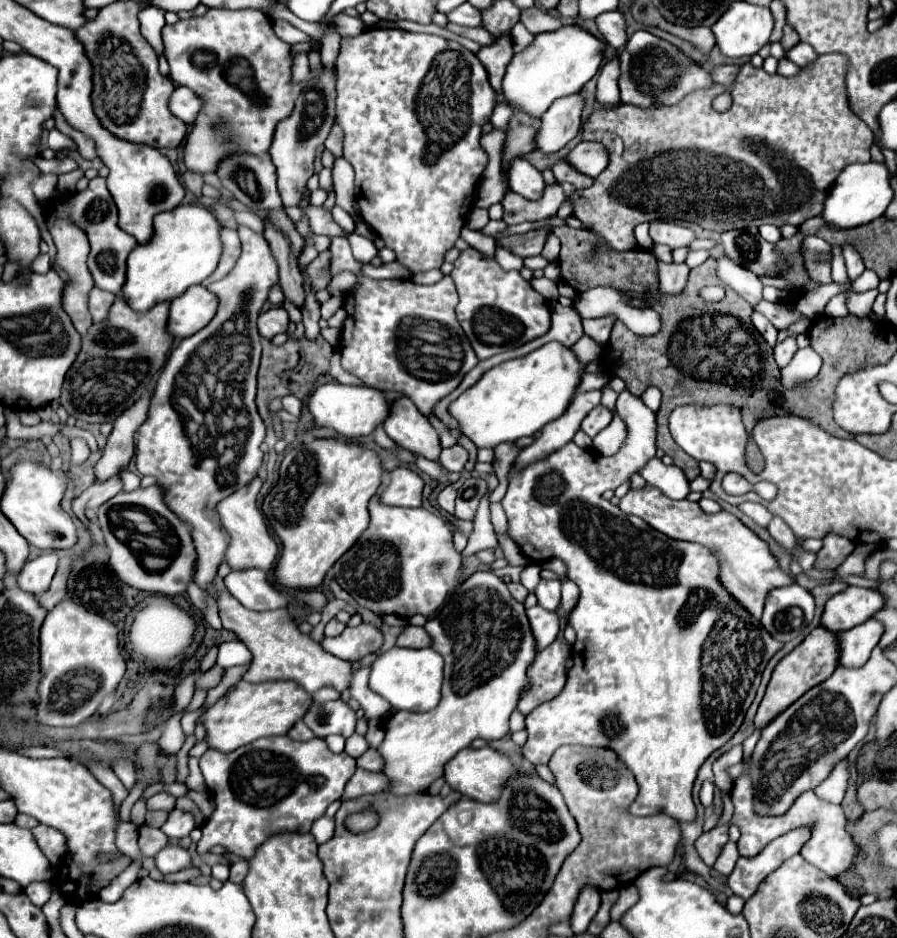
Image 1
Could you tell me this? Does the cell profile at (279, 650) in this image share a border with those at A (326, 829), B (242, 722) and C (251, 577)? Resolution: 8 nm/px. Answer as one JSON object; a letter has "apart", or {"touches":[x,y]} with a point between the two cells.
{"A":"apart","B":{"touches":[279,680]},"C":{"touches":[251,608]}}

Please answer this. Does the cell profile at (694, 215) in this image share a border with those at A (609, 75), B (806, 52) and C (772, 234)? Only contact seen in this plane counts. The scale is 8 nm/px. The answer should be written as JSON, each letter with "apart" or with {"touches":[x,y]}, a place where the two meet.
{"A":{"touches":[610,105]},"B":{"touches":[809,62]},"C":{"touches":[770,224]}}

